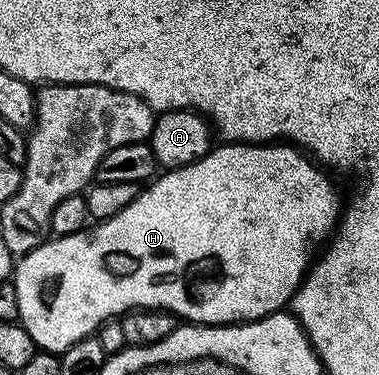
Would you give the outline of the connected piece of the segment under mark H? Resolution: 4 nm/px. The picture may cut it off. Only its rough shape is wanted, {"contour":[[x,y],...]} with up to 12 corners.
{"contour":[[289,143],[211,147],[17,261],[60,354],[139,308],[294,299],[340,219]]}

